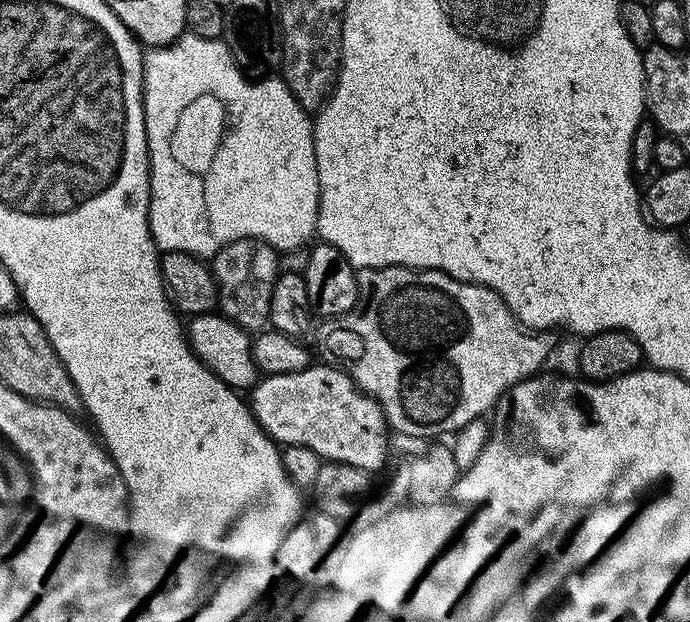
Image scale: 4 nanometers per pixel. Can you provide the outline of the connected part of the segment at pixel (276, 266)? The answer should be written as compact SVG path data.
M235 240L216 251L210 267L216 280L218 308L227 320L249 330L269 323L270 294L274 294L276 278L282 271L279 258L277 249L271 248L265 240Z

